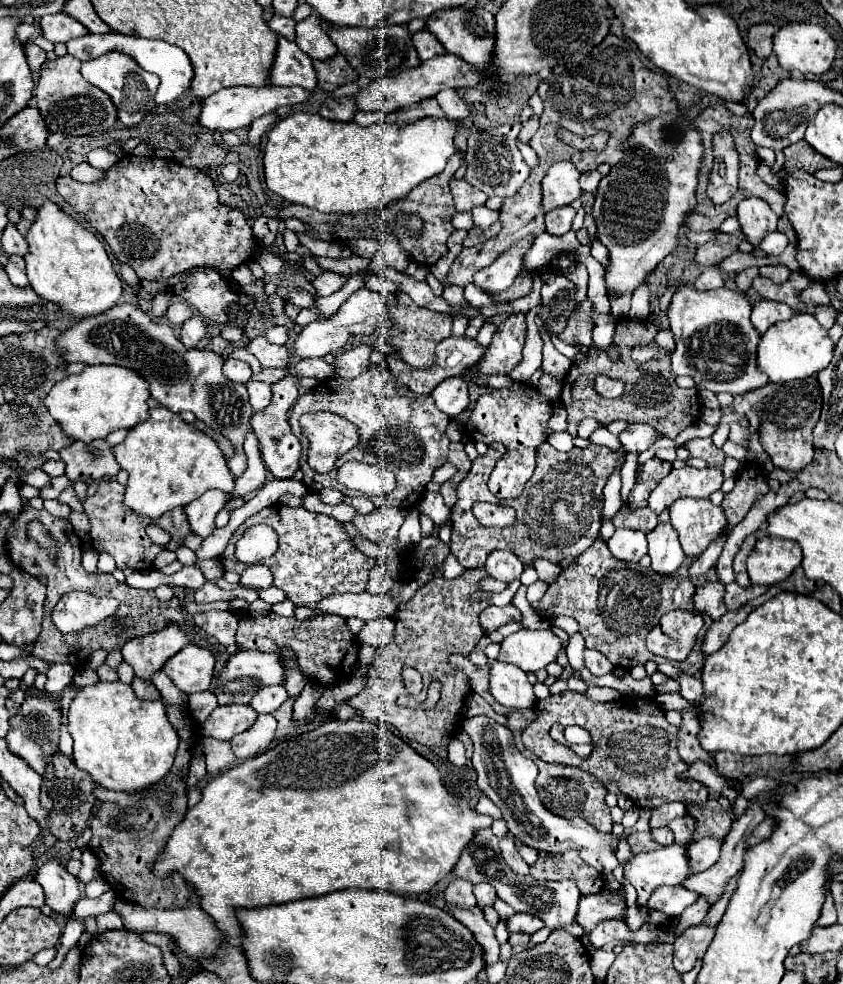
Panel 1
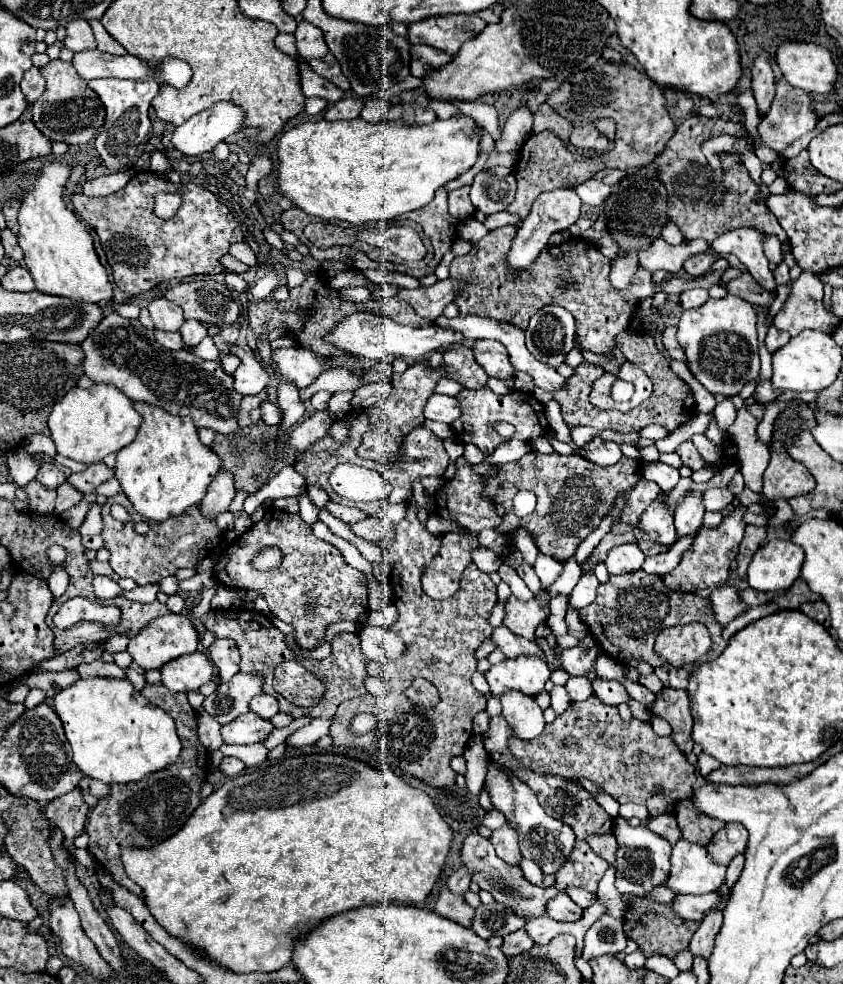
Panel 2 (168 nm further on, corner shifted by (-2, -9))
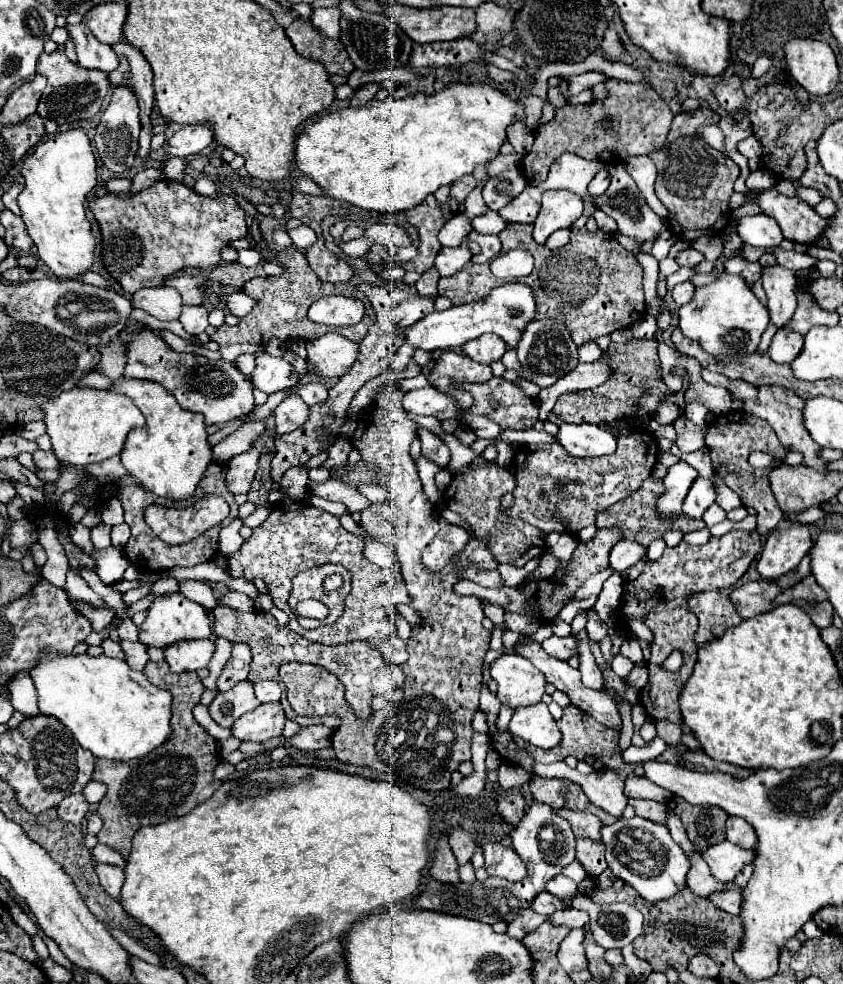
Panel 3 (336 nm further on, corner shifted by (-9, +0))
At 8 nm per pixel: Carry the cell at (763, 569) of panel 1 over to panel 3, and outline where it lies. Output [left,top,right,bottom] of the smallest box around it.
[758,525,812,581]

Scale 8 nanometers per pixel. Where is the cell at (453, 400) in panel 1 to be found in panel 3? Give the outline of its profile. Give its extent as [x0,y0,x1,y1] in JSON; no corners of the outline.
[402,387,458,419]

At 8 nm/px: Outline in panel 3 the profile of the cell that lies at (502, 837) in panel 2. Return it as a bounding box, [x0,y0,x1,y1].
[498,787,526,825]

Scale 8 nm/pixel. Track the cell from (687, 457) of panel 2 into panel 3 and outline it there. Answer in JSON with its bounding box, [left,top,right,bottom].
[674,415,704,453]

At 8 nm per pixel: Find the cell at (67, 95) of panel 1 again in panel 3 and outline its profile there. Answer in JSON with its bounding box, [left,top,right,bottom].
[36,51,110,125]

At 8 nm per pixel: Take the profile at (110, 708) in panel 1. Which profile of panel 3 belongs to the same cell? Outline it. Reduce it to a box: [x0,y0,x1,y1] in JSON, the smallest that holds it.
[30,651,172,759]

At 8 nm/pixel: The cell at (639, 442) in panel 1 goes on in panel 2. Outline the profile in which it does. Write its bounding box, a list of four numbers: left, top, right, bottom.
[579,436,623,466]

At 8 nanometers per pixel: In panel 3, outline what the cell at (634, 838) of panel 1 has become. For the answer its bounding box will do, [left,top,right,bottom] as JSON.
[554,809,600,841]

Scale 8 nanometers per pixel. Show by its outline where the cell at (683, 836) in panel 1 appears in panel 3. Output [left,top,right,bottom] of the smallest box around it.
[628,799,666,823]

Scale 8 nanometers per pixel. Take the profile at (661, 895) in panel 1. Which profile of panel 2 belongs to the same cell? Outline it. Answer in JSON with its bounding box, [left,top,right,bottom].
[673,892,723,922]

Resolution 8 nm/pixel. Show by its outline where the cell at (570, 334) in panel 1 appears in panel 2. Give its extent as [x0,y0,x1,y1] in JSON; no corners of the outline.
[451,226,659,354]

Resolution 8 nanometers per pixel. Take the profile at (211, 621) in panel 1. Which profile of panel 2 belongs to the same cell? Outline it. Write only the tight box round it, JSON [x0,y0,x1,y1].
[209,638,239,682]

